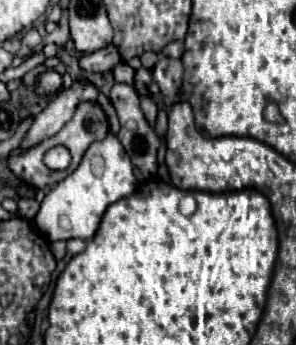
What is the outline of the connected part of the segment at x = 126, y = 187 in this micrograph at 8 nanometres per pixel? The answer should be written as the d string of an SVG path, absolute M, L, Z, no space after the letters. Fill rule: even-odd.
M107 134L103 140L93 142L83 156L81 164L63 180L57 188L53 188L35 216L37 228L49 236L49 240L69 240L81 238L89 240L99 228L99 222L109 204L133 194L135 190L135 172L129 154L123 150L121 142L115 134Z

